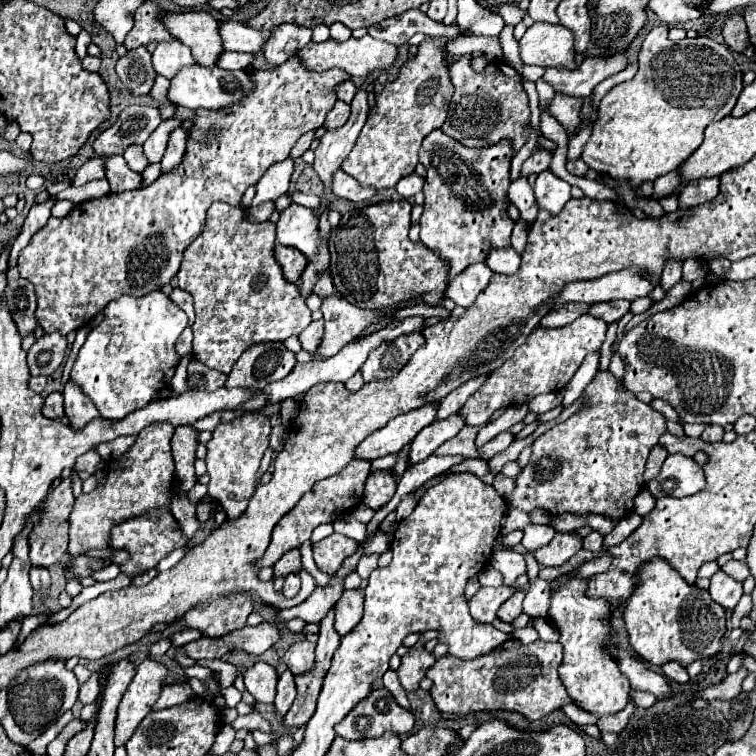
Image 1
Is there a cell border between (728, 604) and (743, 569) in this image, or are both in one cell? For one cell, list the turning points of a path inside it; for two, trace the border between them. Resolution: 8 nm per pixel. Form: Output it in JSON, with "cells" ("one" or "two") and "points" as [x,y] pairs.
{"cells":"two","points":[[720,569],[723,570],[723,572],[726,572],[729,576],[731,576],[731,578],[734,578],[735,580],[738,580],[740,583],[742,583]]}

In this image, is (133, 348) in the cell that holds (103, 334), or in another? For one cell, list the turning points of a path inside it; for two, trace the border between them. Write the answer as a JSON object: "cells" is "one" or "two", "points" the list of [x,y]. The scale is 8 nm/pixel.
{"cells":"one","points":[[103,358]]}

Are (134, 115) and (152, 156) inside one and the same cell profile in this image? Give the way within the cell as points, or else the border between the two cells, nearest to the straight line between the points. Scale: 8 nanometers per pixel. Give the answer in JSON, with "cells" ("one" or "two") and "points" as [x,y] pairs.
{"cells":"two","points":[[143,145],[147,141],[147,138],[149,138],[149,136],[151,136],[151,134],[153,134],[153,132],[161,125],[162,120]]}

